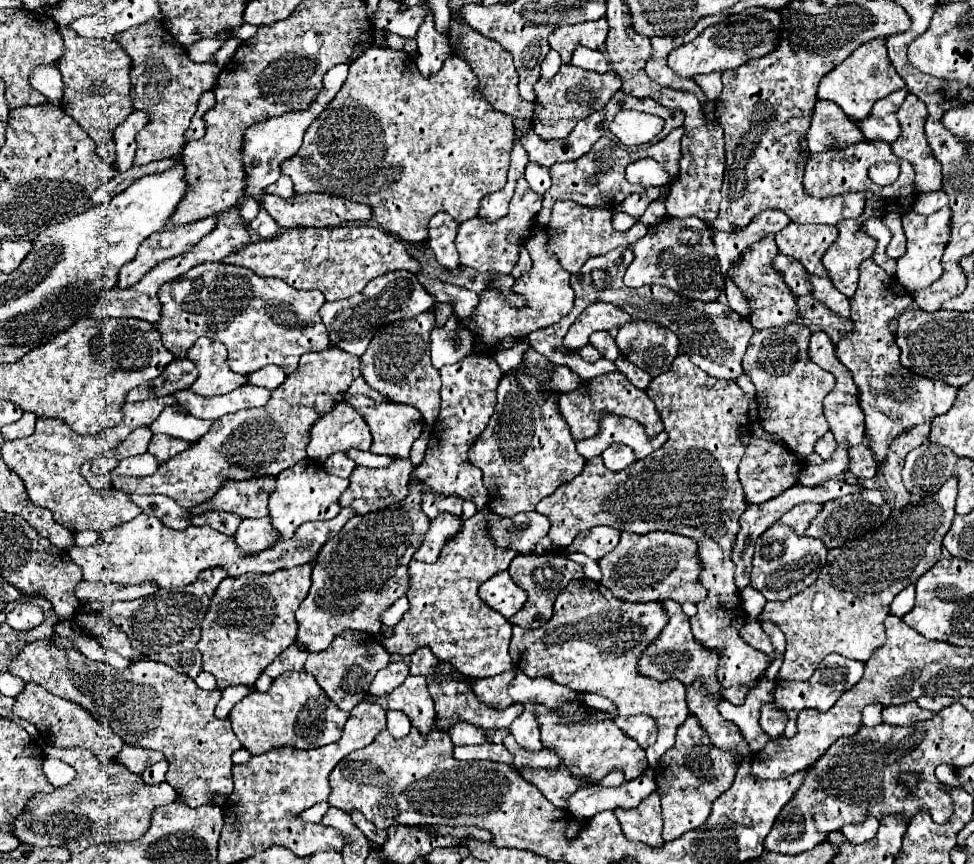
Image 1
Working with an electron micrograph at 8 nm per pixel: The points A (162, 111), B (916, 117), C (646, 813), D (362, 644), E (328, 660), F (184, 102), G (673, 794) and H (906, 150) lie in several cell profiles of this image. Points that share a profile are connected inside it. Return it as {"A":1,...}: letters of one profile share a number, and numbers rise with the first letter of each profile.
{"A":1,"B":2,"C":3,"D":4,"E":4,"F":1,"G":5,"H":2}

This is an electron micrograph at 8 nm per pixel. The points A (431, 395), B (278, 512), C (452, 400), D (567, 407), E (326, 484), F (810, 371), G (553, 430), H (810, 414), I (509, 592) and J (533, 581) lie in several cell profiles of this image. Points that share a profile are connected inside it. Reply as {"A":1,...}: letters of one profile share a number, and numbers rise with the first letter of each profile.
{"A":1,"B":2,"C":3,"D":4,"E":2,"F":5,"G":6,"H":5,"I":7,"J":8}

